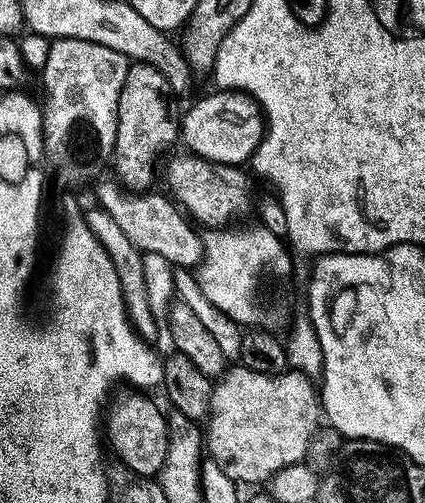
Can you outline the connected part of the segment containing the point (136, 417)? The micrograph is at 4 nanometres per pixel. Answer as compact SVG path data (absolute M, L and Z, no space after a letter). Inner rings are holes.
M135 393L136 396L124 396L109 412L104 420L106 438L123 464L137 477L155 477L161 473L167 450L172 437L168 432L168 422L157 404L149 395Z

